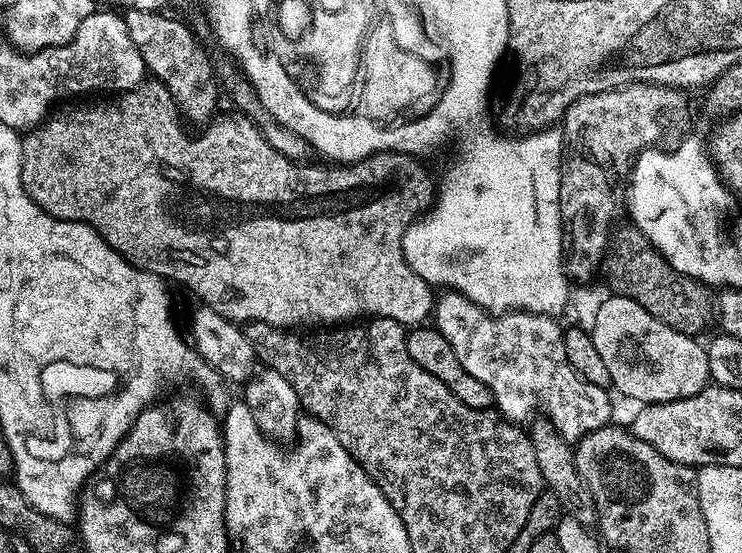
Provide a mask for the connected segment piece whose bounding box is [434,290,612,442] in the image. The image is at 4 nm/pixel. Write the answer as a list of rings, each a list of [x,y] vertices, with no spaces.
[[[444,290],[434,300],[434,326],[446,338],[450,350],[458,358],[458,362],[466,370],[466,374],[474,374],[482,386],[486,386],[492,395],[495,411],[509,422],[519,421],[523,408],[540,407],[549,416],[551,427],[555,428],[565,440],[575,442],[586,434],[605,427],[612,416],[612,400],[609,389],[594,386],[594,382],[586,382],[570,366],[566,358],[564,345],[564,328],[559,319],[551,316],[540,316],[536,312],[509,310],[493,314],[487,308],[479,308],[470,298],[461,292]]]

